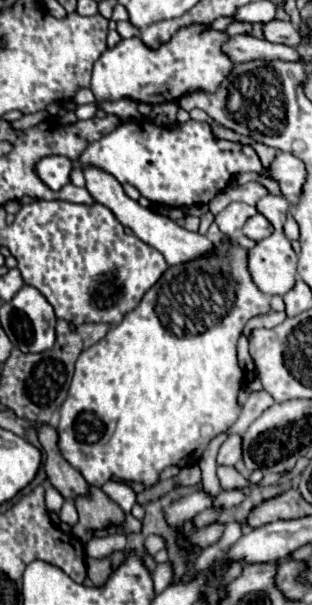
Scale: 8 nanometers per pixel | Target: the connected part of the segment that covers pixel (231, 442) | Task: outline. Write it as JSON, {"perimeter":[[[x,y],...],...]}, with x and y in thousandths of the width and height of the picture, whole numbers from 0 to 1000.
{"perimeter":[[[744,717],[744,721],[731,721],[731,724],[718,727],[718,734],[705,737],[699,767],[750,770],[750,767],[769,760],[769,750],[776,750],[776,721]]]}

